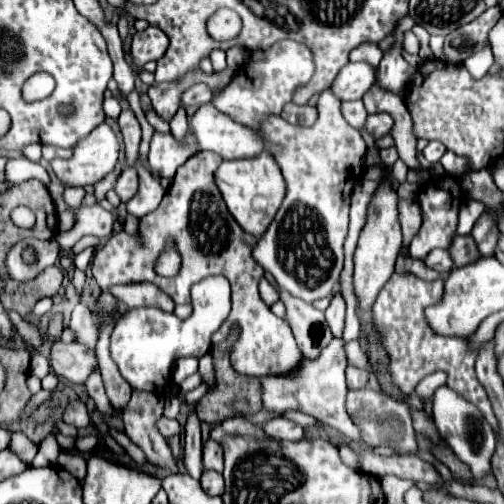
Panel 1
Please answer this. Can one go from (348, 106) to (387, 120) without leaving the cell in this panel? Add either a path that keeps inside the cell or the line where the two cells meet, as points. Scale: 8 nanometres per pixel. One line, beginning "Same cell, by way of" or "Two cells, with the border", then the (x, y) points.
Two cells, with the border (369, 114), (364, 128), (367, 132), (373, 135), (374, 140)

